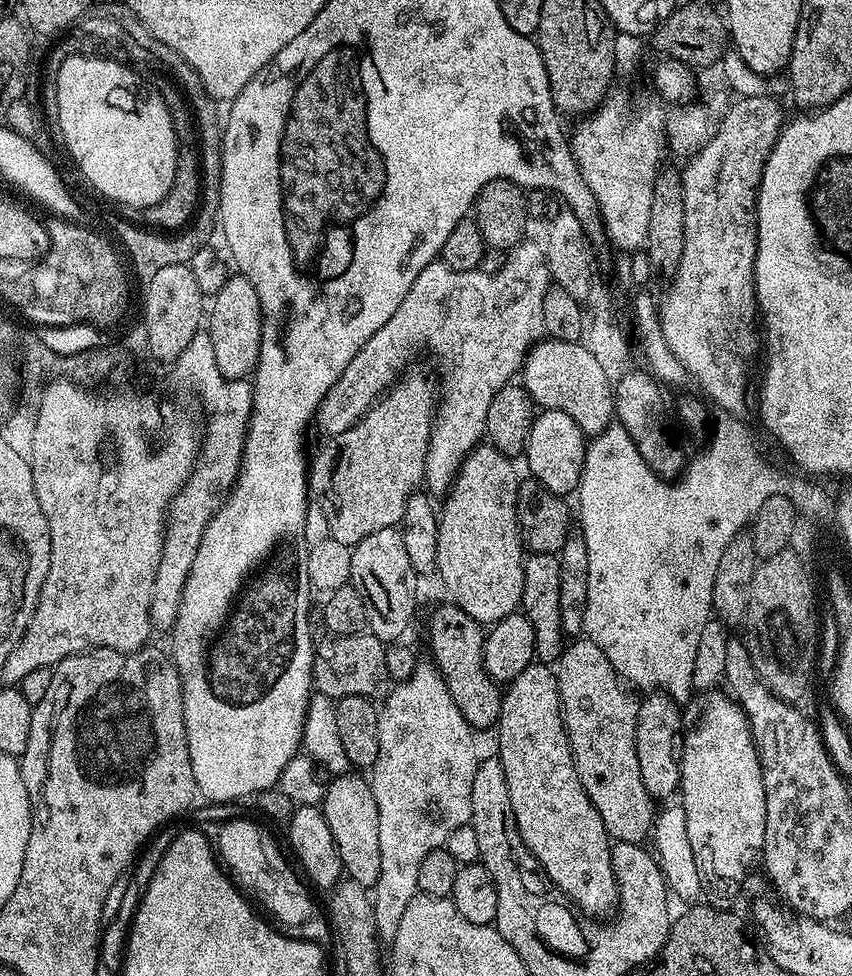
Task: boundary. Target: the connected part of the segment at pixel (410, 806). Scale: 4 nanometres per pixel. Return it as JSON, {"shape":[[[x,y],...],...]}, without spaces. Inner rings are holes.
{"shape":[[[417,663],[412,676],[399,681],[393,687],[396,689],[383,697],[384,708],[382,704],[379,709],[378,758],[370,769],[370,783],[374,802],[378,802],[378,851],[382,853],[382,870],[378,870],[372,905],[376,933],[384,942],[392,941],[394,934],[398,934],[402,913],[418,895],[418,869],[422,858],[426,858],[430,850],[443,848],[446,838],[472,818],[470,790],[474,790],[474,770],[478,763],[476,740],[472,737],[474,730],[466,718],[462,718],[462,710],[454,706],[454,698],[450,698],[450,690],[435,663],[427,663]]]}

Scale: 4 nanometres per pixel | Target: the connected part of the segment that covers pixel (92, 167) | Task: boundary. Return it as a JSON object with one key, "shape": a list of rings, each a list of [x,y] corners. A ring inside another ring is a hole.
{"shape":[[[68,56],[54,74],[58,118],[55,123],[64,135],[64,144],[80,172],[108,200],[143,210],[162,202],[174,182],[176,131],[163,95],[155,92],[136,72],[116,60],[100,56]]]}

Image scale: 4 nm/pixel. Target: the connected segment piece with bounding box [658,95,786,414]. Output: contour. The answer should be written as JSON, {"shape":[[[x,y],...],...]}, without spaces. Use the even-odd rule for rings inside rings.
{"shape":[[[771,95],[766,96],[746,96],[737,99],[736,105],[725,111],[724,117],[720,120],[720,125],[716,127],[716,133],[707,140],[700,151],[695,153],[687,161],[688,165],[682,169],[682,179],[684,182],[684,253],[680,259],[680,265],[676,267],[674,275],[671,277],[672,285],[668,288],[664,300],[659,301],[660,330],[664,335],[668,349],[678,358],[682,366],[685,367],[687,375],[692,380],[696,379],[700,383],[700,388],[705,392],[703,395],[709,401],[713,400],[717,404],[721,413],[740,414],[740,411],[748,404],[748,371],[752,368],[752,363],[757,363],[758,353],[762,348],[762,332],[758,327],[758,309],[756,307],[756,287],[754,286],[754,262],[756,261],[756,191],[762,182],[762,170],[766,166],[766,158],[774,146],[774,142],[780,137],[786,123],[786,115],[780,109],[779,99]]]}

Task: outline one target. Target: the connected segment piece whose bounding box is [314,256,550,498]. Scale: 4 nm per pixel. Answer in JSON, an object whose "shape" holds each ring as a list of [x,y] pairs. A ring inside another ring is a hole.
{"shape":[[[524,256],[521,260],[508,260],[505,264],[503,261],[498,274],[486,274],[479,270],[463,272],[442,262],[428,264],[426,270],[414,278],[414,286],[410,286],[406,298],[402,298],[402,306],[394,310],[394,318],[390,318],[390,322],[386,322],[386,326],[382,326],[382,330],[378,330],[378,334],[374,334],[374,338],[370,338],[370,342],[366,342],[366,346],[354,354],[350,366],[342,370],[342,378],[330,386],[326,398],[316,410],[315,427],[320,427],[328,438],[350,430],[350,426],[360,421],[372,409],[372,405],[400,379],[411,365],[408,363],[412,355],[419,348],[429,348],[440,363],[441,380],[438,380],[438,403],[434,409],[424,471],[427,491],[433,497],[443,497],[456,479],[464,459],[485,435],[486,414],[490,414],[490,402],[494,402],[494,394],[513,383],[515,376],[512,375],[515,372],[517,375],[523,369],[524,359],[532,345],[539,344],[545,335],[542,298],[546,298],[550,277],[547,271],[541,270],[541,261],[537,260],[532,256]]]}

